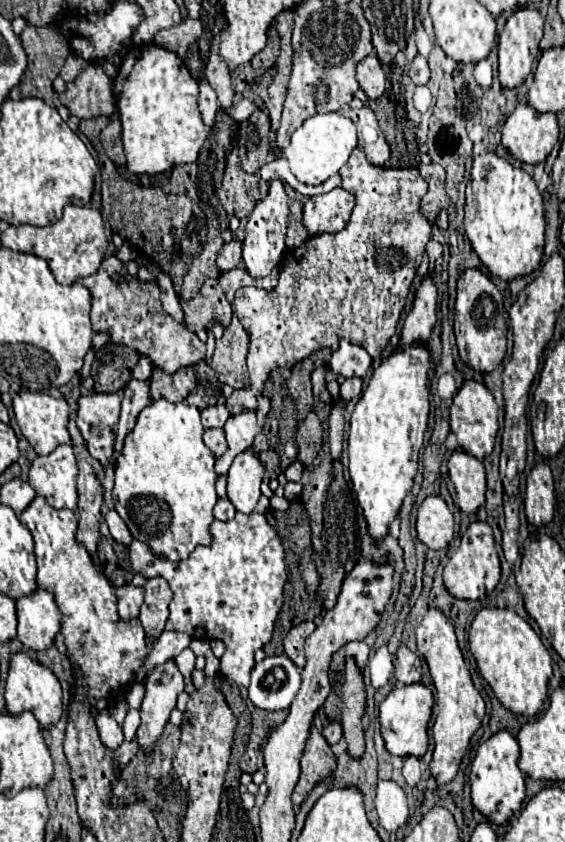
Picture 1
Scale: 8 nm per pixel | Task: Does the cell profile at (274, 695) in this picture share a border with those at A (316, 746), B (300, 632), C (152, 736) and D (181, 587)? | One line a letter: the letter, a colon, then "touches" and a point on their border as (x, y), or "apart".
A: apart
B: touches (292, 661)
C: apart
D: touches (250, 675)

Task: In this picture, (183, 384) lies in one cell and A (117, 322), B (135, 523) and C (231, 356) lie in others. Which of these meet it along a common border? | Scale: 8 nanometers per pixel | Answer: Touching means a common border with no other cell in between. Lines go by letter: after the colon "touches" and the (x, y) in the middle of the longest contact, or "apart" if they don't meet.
A: touches (175, 370)
B: touches (168, 399)
C: apart

